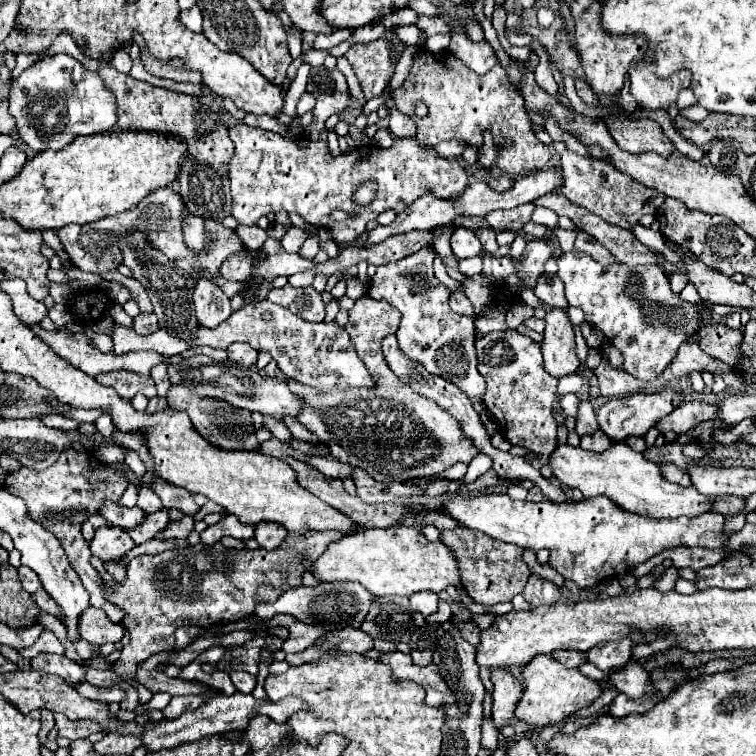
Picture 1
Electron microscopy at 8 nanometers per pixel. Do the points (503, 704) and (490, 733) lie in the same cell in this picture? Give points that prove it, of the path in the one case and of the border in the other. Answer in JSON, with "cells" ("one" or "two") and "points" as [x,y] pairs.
{"cells":"two","points":[[492,694],[492,720],[494,720],[494,726],[496,726],[496,728],[500,730]]}

